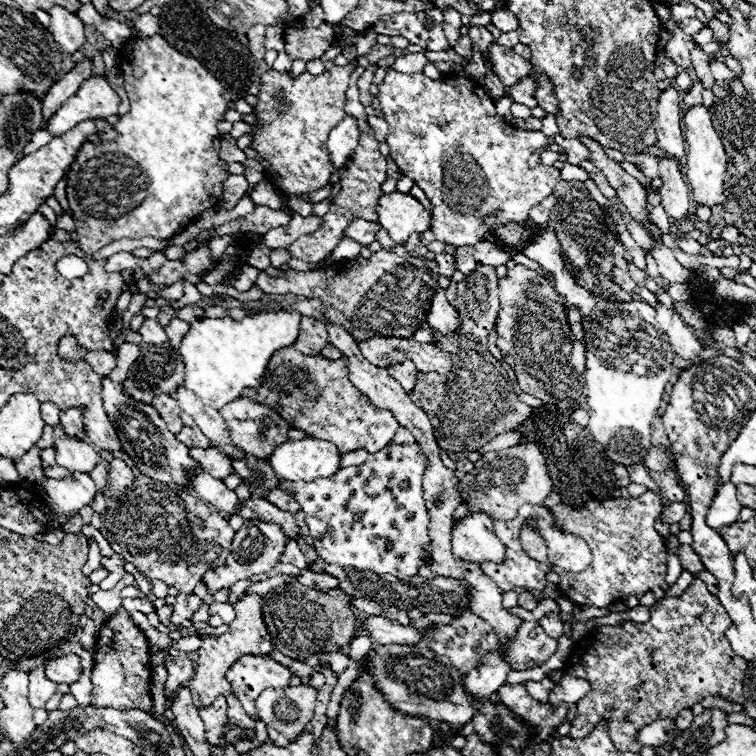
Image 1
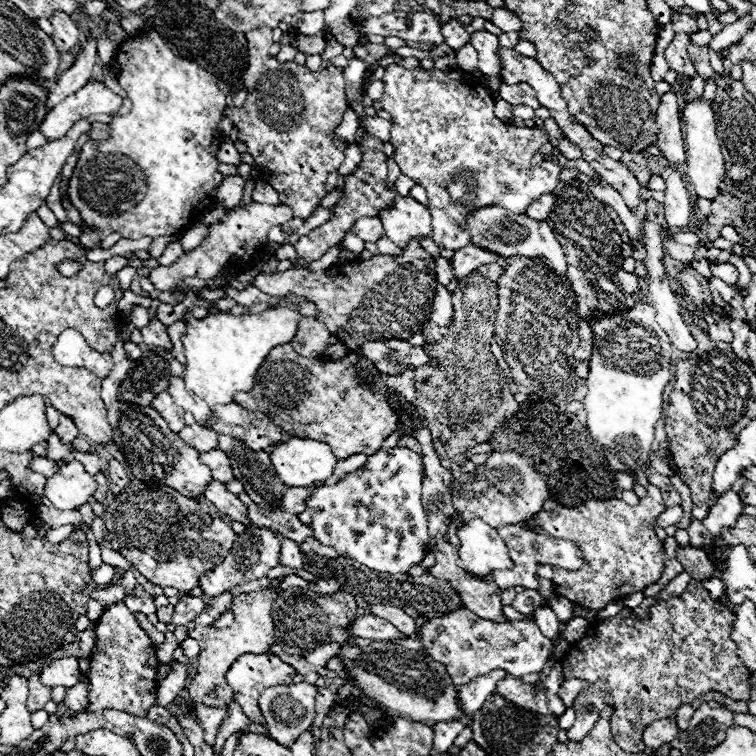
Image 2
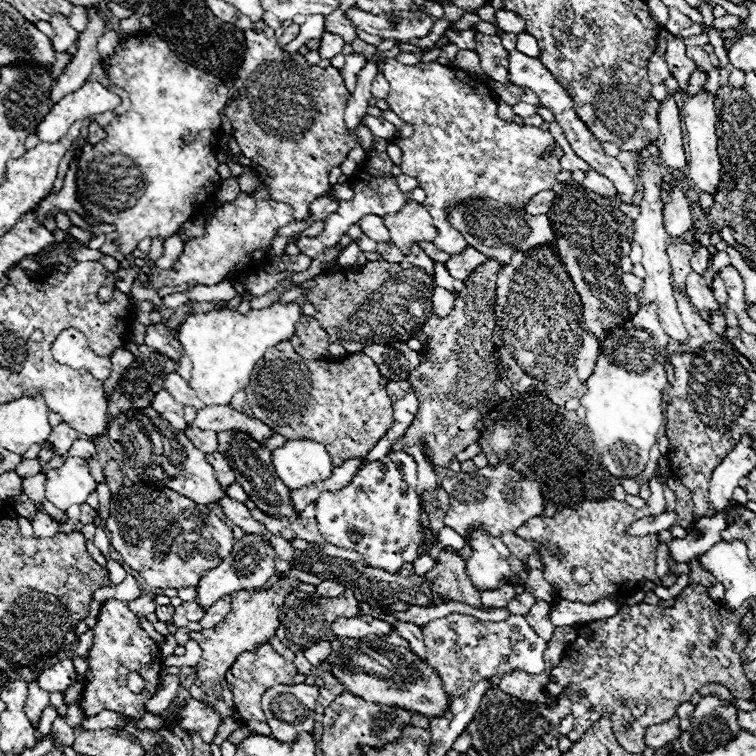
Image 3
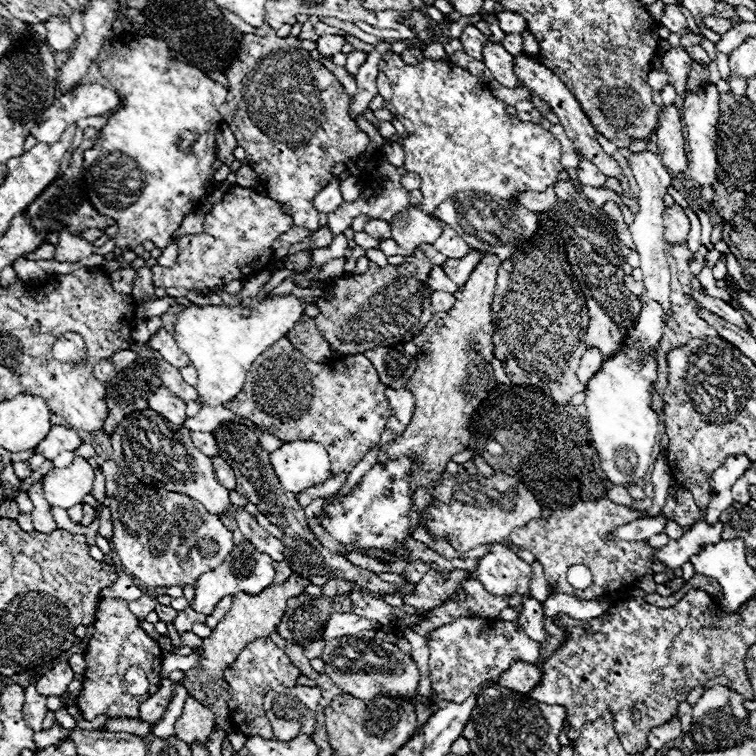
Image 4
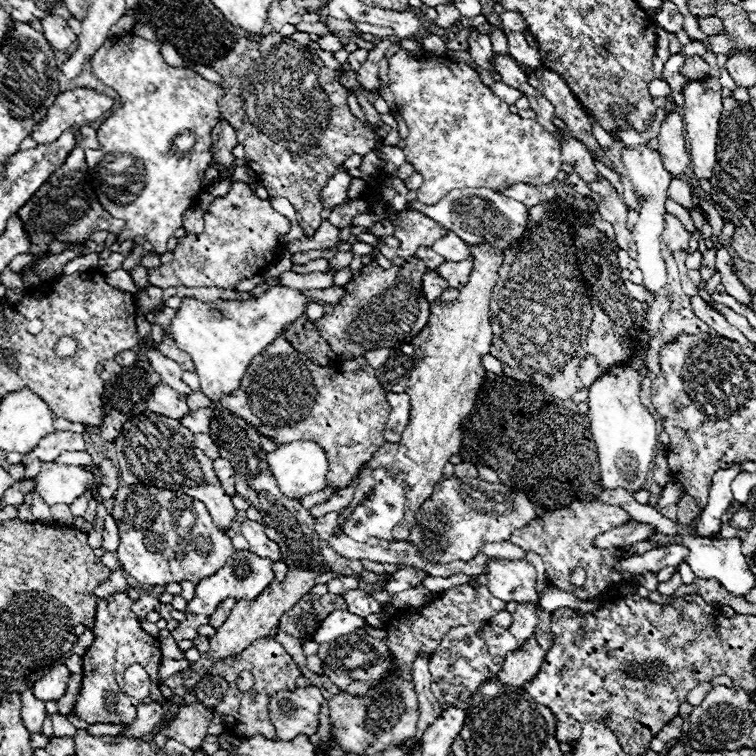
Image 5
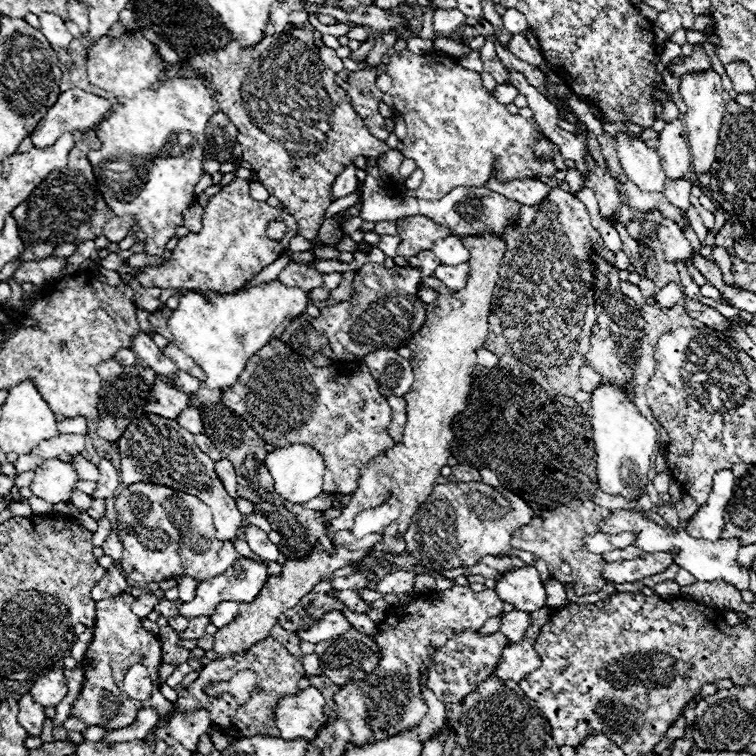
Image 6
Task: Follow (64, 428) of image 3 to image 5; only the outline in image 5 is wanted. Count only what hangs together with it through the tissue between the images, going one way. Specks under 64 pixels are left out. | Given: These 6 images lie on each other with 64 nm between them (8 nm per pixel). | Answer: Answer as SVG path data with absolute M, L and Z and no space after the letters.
M56 430L56 432L48 434L46 438L42 438L42 440L38 442L36 450L24 454L22 464L28 466L28 462L34 460L34 458L40 458L42 462L54 462L54 460L60 456L60 452L64 452L64 450L80 452L80 450L84 450L84 446L86 446L86 444L84 444L82 434L78 434L78 432Z

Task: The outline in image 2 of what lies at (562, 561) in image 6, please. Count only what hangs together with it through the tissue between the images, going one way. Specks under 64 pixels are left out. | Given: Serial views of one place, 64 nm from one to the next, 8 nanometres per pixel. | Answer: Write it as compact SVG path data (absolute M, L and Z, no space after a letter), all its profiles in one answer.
M648 486L648 494L644 498L640 498L638 506L628 506L624 500L588 500L586 504L578 506L578 508L568 508L568 506L556 506L552 512L540 512L529 522L528 527L539 534L556 536L558 539L572 540L576 542L584 556L586 556L586 564L578 570L578 572L568 572L564 568L554 566L554 592L558 596L564 596L580 606L586 606L590 610L602 610L608 602L612 602L614 598L622 598L626 594L634 594L634 592L644 592L650 584L656 584L662 576L664 570L664 546L660 542L660 538L654 532L654 522L658 518L658 514L664 512L664 500L662 494L656 486Z

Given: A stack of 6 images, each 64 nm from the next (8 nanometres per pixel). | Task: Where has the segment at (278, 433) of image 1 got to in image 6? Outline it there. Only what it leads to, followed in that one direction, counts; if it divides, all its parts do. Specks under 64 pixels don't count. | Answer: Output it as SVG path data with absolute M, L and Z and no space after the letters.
M188 406L188 410L184 410L184 414L180 414L180 418L176 422L180 422L180 426L184 426L192 434L202 434L202 430L204 430L202 412L198 408Z

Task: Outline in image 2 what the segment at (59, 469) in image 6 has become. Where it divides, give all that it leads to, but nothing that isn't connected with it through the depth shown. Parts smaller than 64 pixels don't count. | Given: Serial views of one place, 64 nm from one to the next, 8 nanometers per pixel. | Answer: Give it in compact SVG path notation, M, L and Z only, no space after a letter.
M80 462L66 464L60 474L48 478L44 496L60 510L80 508L96 492L94 478L84 470Z

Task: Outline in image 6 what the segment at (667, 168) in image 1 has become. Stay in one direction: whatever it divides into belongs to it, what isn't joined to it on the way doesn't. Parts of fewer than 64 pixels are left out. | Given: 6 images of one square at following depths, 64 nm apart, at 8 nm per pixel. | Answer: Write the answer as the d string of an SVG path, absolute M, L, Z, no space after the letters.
M664 218L660 230L658 230L658 240L662 244L662 250L664 250L664 256L666 260L686 260L690 254L692 254L692 246L688 242L688 238L684 236L682 228L674 222L674 220L668 220Z

